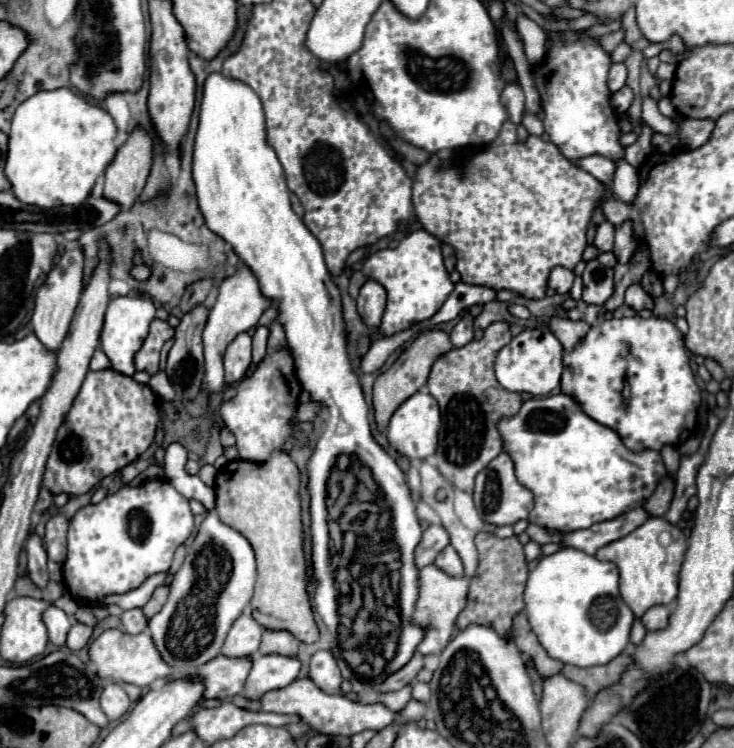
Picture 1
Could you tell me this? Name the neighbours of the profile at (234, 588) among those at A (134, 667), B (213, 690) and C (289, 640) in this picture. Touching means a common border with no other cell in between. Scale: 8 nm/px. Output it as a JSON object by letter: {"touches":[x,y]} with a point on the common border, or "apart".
{"A":{"touches":[159,650]},"B":{"touches":[205,662]},"C":"apart"}

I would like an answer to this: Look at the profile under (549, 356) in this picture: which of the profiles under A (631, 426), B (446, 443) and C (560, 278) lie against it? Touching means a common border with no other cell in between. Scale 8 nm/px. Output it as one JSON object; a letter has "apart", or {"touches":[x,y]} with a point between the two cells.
{"A":{"touches":[562,372]},"B":{"touches":[494,372]},"C":"apart"}

